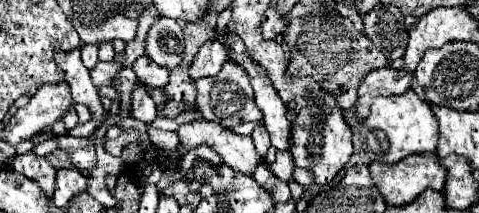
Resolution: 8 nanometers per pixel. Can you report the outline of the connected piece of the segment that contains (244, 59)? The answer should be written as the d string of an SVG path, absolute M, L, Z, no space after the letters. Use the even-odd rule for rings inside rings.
M218 32L216 38L222 44L228 44L228 48L232 48L234 52L234 62L238 62L250 76L252 88L254 88L254 96L256 96L256 104L264 114L264 126L270 132L270 140L272 146L278 152L288 152L288 138L290 138L290 122L286 118L286 106L280 100L278 92L274 90L270 78L264 74L264 70L260 70L260 66L254 66L254 62L248 58L246 50L244 50L244 42L240 42L240 38L236 36L226 36L224 32Z

